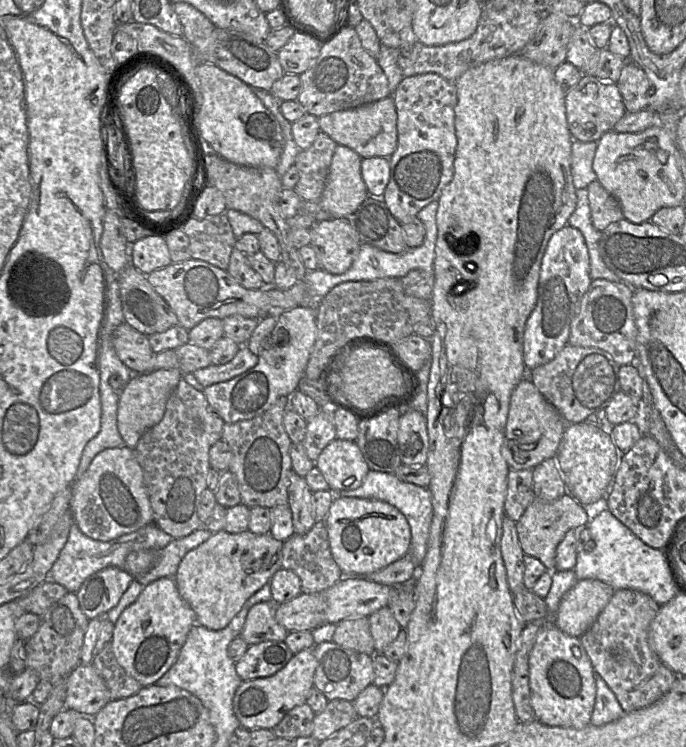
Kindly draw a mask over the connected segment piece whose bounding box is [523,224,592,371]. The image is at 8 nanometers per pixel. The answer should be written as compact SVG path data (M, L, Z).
M567 224L551 236L542 258L537 302L526 321L523 336L523 360L528 371L553 360L568 344L571 322L591 282L585 239L577 228Z

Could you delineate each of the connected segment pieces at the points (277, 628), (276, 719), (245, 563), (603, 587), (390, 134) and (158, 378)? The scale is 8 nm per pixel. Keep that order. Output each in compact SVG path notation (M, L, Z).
M273 601L253 605L246 617L240 636L248 645L264 641L285 641L288 631L276 619L276 606Z
M304 649L269 677L243 681L233 698L233 710L242 727L248 730L273 729L291 709L306 702L314 687L317 659L312 649Z
M222 530L195 549L180 562L173 577L180 596L191 607L196 623L211 630L225 628L244 603L282 568L283 542L268 534L245 531L231 534Z
M577 580L562 598L554 625L567 635L581 637L608 604L614 591L601 580Z
M392 96L356 108L336 111L319 117L320 131L326 133L338 145L351 148L361 158L389 158L398 143L397 112Z
M179 368L159 369L133 374L132 378L124 385L119 392L117 428L127 447L133 450L141 436L161 421L166 402L181 378L183 378L183 374Z

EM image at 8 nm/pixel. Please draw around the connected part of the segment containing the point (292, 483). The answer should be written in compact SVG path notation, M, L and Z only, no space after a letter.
M292 469L288 486L288 505L296 534L307 534L316 522L312 506L312 493L305 478L298 476Z

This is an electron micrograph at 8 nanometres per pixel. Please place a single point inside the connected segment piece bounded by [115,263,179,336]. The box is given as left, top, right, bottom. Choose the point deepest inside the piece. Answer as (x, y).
(144, 309)

